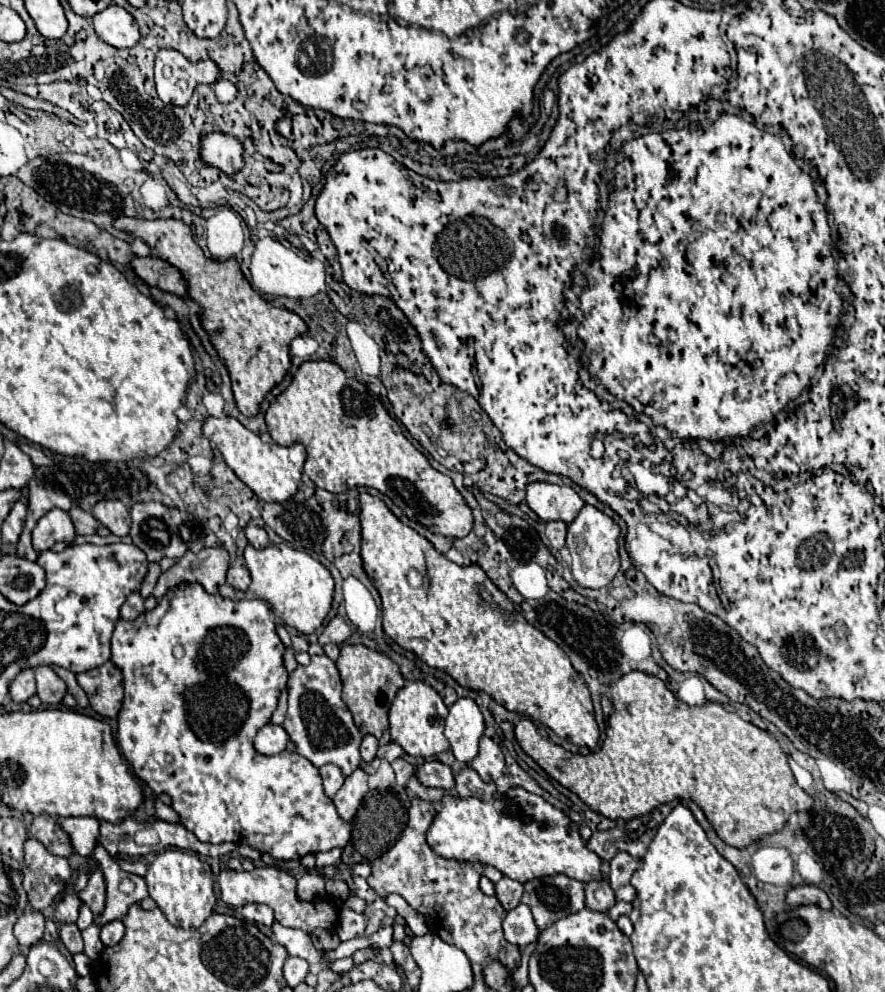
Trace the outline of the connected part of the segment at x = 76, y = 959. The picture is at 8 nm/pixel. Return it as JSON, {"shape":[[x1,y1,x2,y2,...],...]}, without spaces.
{"shape":[[83,952,73,956,73,964,75,964,75,970,77,970,79,976,89,976,89,972,91,972,91,960]]}

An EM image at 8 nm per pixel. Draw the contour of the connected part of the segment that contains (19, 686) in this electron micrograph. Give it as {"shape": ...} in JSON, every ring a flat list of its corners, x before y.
{"shape":[[23,670,21,674,17,674,17,678,13,680,9,694,15,702,27,702,33,694,35,694,35,674,33,670]]}

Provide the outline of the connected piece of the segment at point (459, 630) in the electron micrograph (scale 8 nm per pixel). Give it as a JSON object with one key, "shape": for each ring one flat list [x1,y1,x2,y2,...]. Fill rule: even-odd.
{"shape":[[363,492,359,496,359,504,363,570,381,596,381,618,385,634,393,638,401,648,415,652,427,666,447,672,461,686,485,692,507,710,515,710,523,716,531,716,533,720,543,722,559,738,571,738,571,742,577,746,595,748,599,742,599,728,593,716,591,696,583,678,573,670,569,656,561,650,561,646,525,622,525,618,513,608,511,600,487,578,479,566,459,566,447,560,433,548,427,538,401,524,379,498],[409,568,415,568,423,574,423,586,409,586]]}

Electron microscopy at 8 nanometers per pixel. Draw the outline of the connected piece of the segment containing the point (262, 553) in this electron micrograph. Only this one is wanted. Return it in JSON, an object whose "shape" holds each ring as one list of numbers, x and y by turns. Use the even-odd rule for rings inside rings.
{"shape":[[249,544,243,558,253,580,249,590,255,592,257,598,265,600,285,626,291,626,301,634,313,634,321,628,333,604,335,582,319,560,305,552,293,550,287,544,269,544,265,550,257,550]]}

